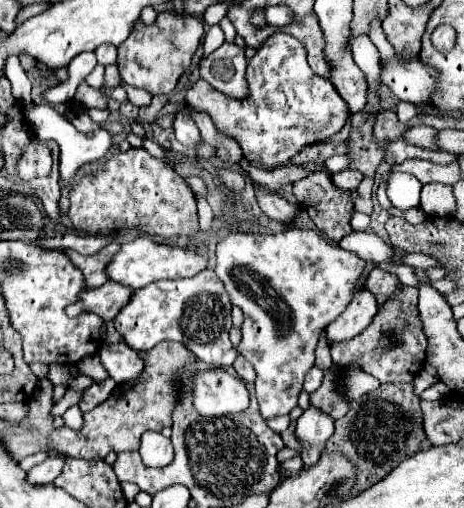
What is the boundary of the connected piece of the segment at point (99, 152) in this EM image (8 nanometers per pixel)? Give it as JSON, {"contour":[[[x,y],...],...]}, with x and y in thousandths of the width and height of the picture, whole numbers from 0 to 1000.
{"contour":[[[67,207],[58,215],[58,222],[54,222],[54,234],[67,246],[67,254],[71,254],[71,262],[80,266],[84,278],[114,274],[127,285],[127,297],[131,297],[131,309],[127,309],[127,352],[136,360],[153,360],[157,344],[179,325],[222,313],[244,289],[244,270],[226,254],[209,254],[209,258],[196,258],[196,262],[175,262],[131,222],[123,222],[110,207]]]}

